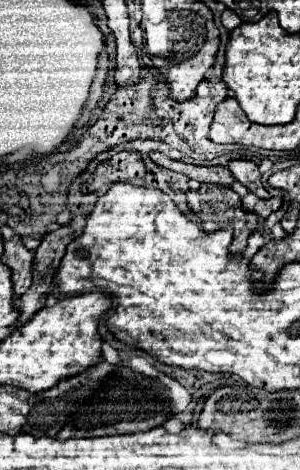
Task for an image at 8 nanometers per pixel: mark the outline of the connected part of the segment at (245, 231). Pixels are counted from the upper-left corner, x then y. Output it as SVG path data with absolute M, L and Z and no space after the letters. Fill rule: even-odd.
M202 183L200 189L190 189L190 191L186 191L186 199L188 199L188 205L190 205L192 213L198 217L200 227L204 227L206 233L232 227L232 229L234 229L234 239L232 239L230 251L232 251L234 255L242 255L242 253L246 251L246 239L250 237L252 231L256 231L258 217L256 217L256 215L250 217L250 215L242 209L242 203L240 203L240 195L238 195L238 193L234 193L234 191L232 191L230 187L226 187L226 185Z

